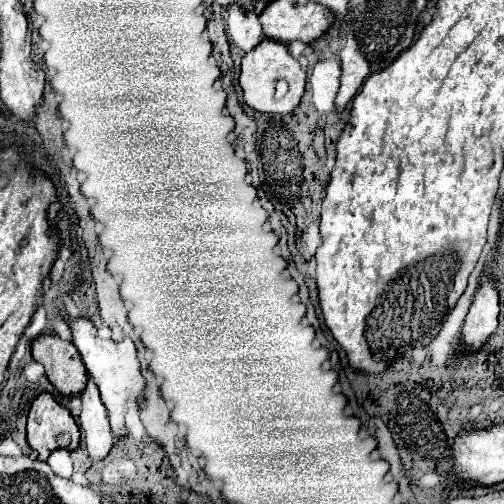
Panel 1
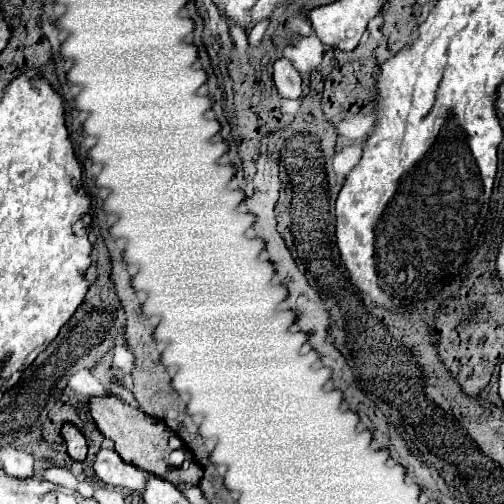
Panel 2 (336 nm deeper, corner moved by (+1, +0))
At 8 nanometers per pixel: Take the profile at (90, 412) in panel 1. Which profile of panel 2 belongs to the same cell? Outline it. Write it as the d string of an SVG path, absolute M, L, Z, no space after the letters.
M104 446L96 454L94 472L106 484L136 490L136 492L144 490L144 480L146 480L146 474L148 474L146 470L142 470L142 468L130 464L130 462L124 462L116 454L116 450L104 448Z

